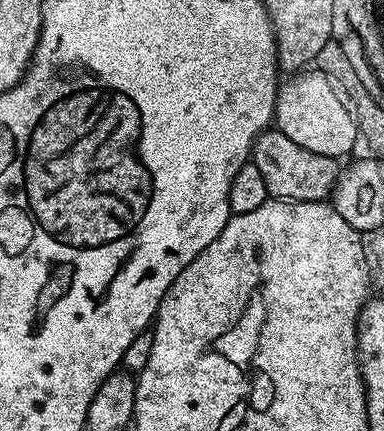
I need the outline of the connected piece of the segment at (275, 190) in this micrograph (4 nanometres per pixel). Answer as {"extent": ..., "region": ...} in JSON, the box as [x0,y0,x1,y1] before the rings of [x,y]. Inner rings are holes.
{"extent":[251,130,339,201],"region":[[[266,130],[257,135],[251,162],[259,166],[259,174],[263,174],[263,182],[267,182],[270,197],[279,200],[324,201],[332,193],[339,175],[338,161],[334,157],[303,150],[299,142],[291,142],[287,134],[276,130]]]}

